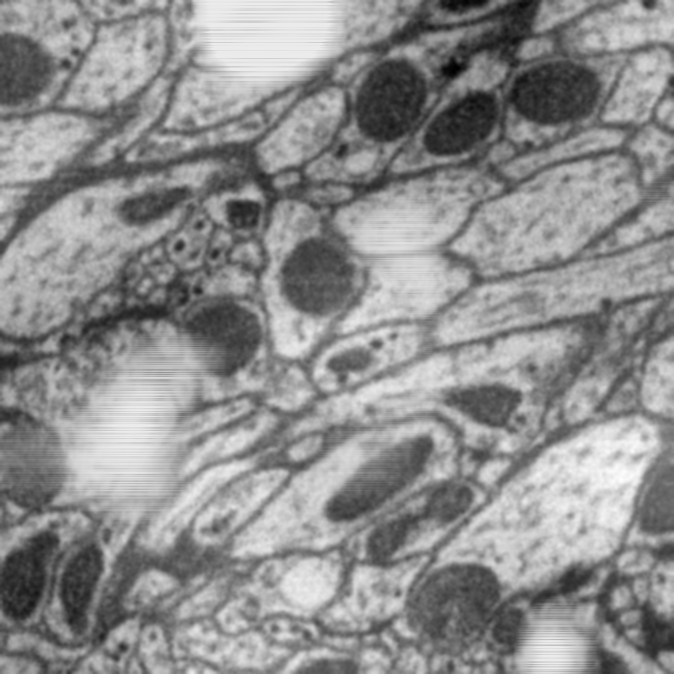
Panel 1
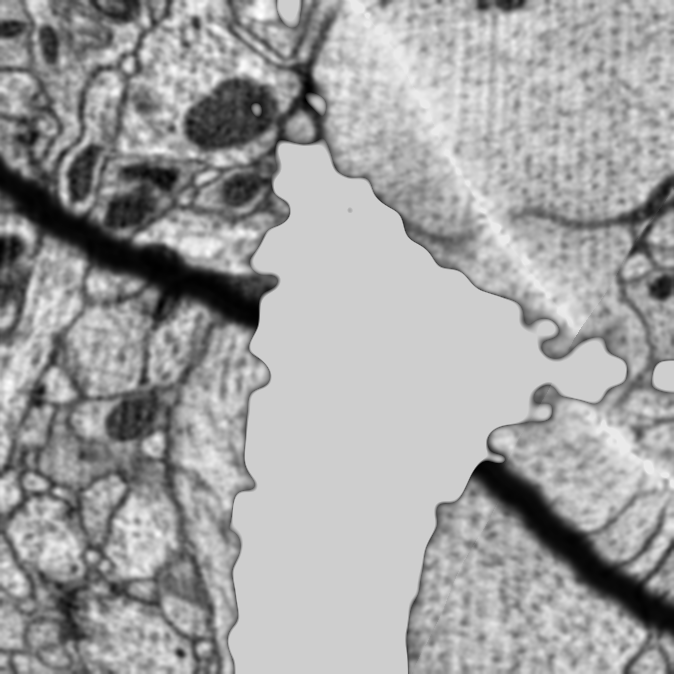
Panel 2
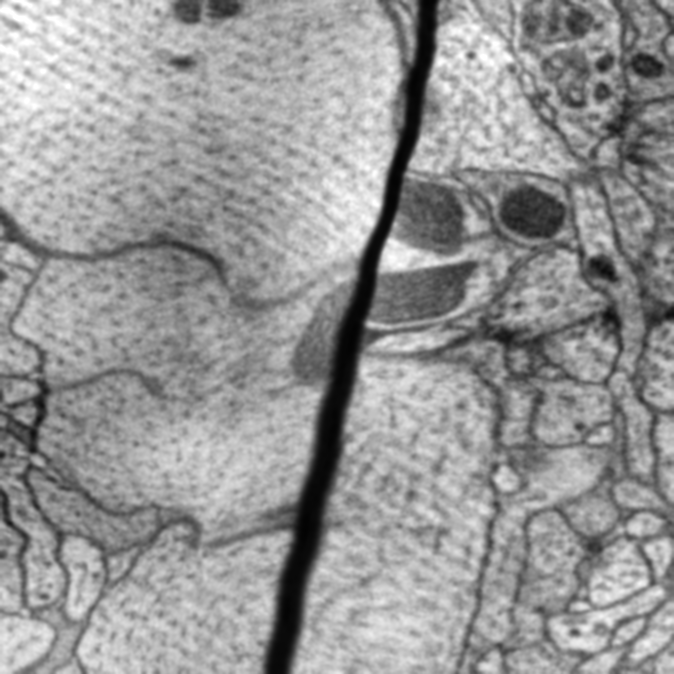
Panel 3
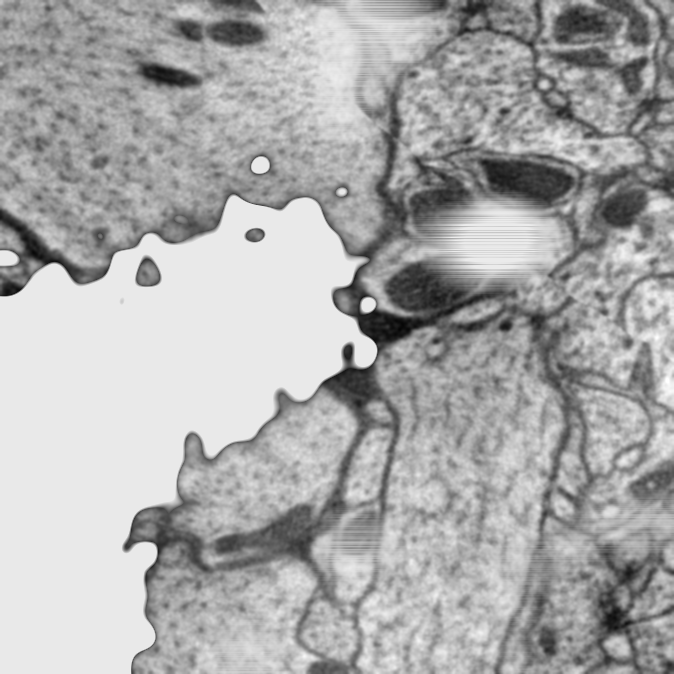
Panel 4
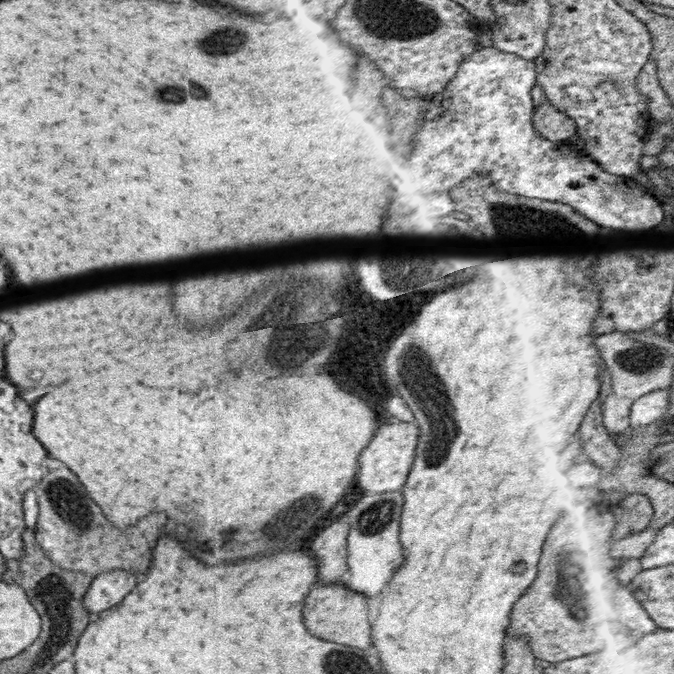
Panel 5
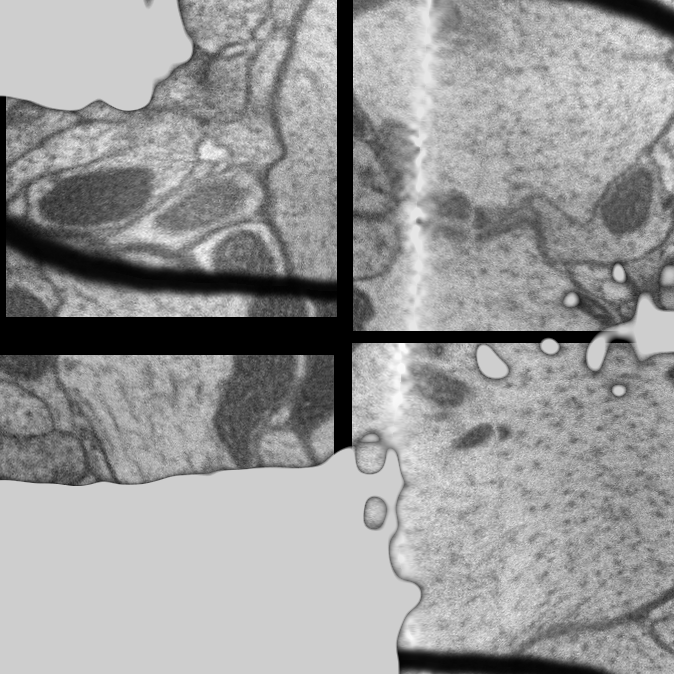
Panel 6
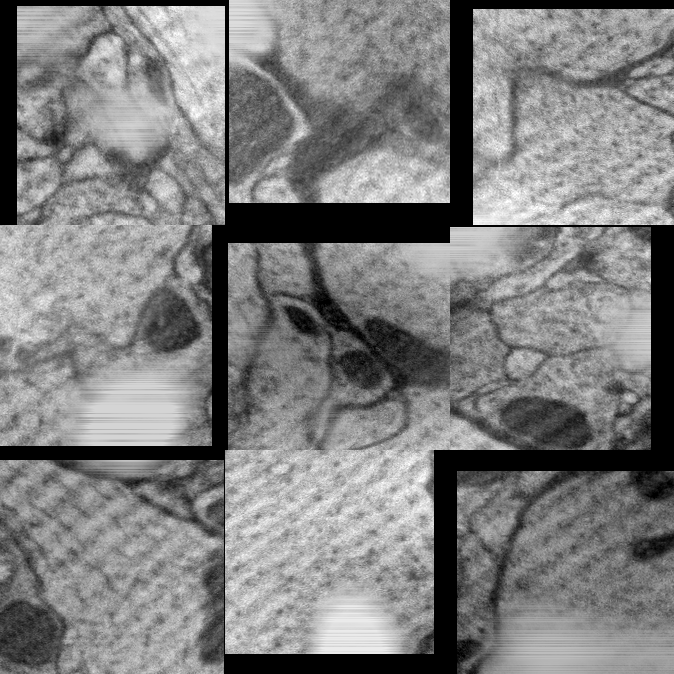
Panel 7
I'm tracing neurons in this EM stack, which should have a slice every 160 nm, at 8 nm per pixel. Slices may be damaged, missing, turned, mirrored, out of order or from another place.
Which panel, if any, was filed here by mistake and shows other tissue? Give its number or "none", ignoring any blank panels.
1

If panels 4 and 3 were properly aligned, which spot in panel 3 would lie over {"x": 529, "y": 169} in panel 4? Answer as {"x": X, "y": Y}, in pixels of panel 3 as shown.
{"x": 534, "y": 191}

